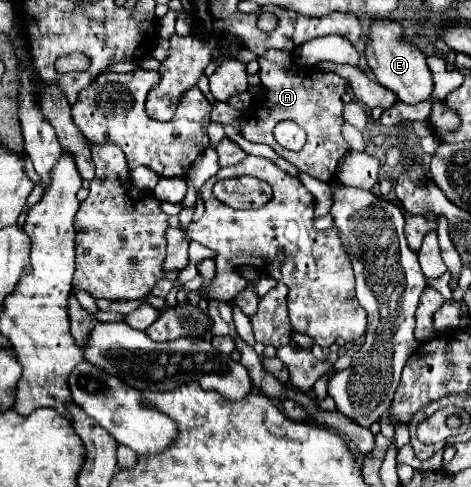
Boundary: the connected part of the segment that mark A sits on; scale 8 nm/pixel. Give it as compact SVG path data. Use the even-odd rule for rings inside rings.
M266 52L258 58L260 62L260 80L264 92L252 100L246 110L246 124L242 126L242 136L246 140L262 142L274 148L282 158L292 162L300 172L310 174L318 180L334 180L338 174L340 160L350 152L350 144L342 136L342 126L346 124L342 110L342 94L348 88L348 82L336 72L324 72L318 68L298 68L294 64L292 52ZM282 120L292 120L302 124L308 134L306 146L300 152L290 152L274 140L274 126Z

